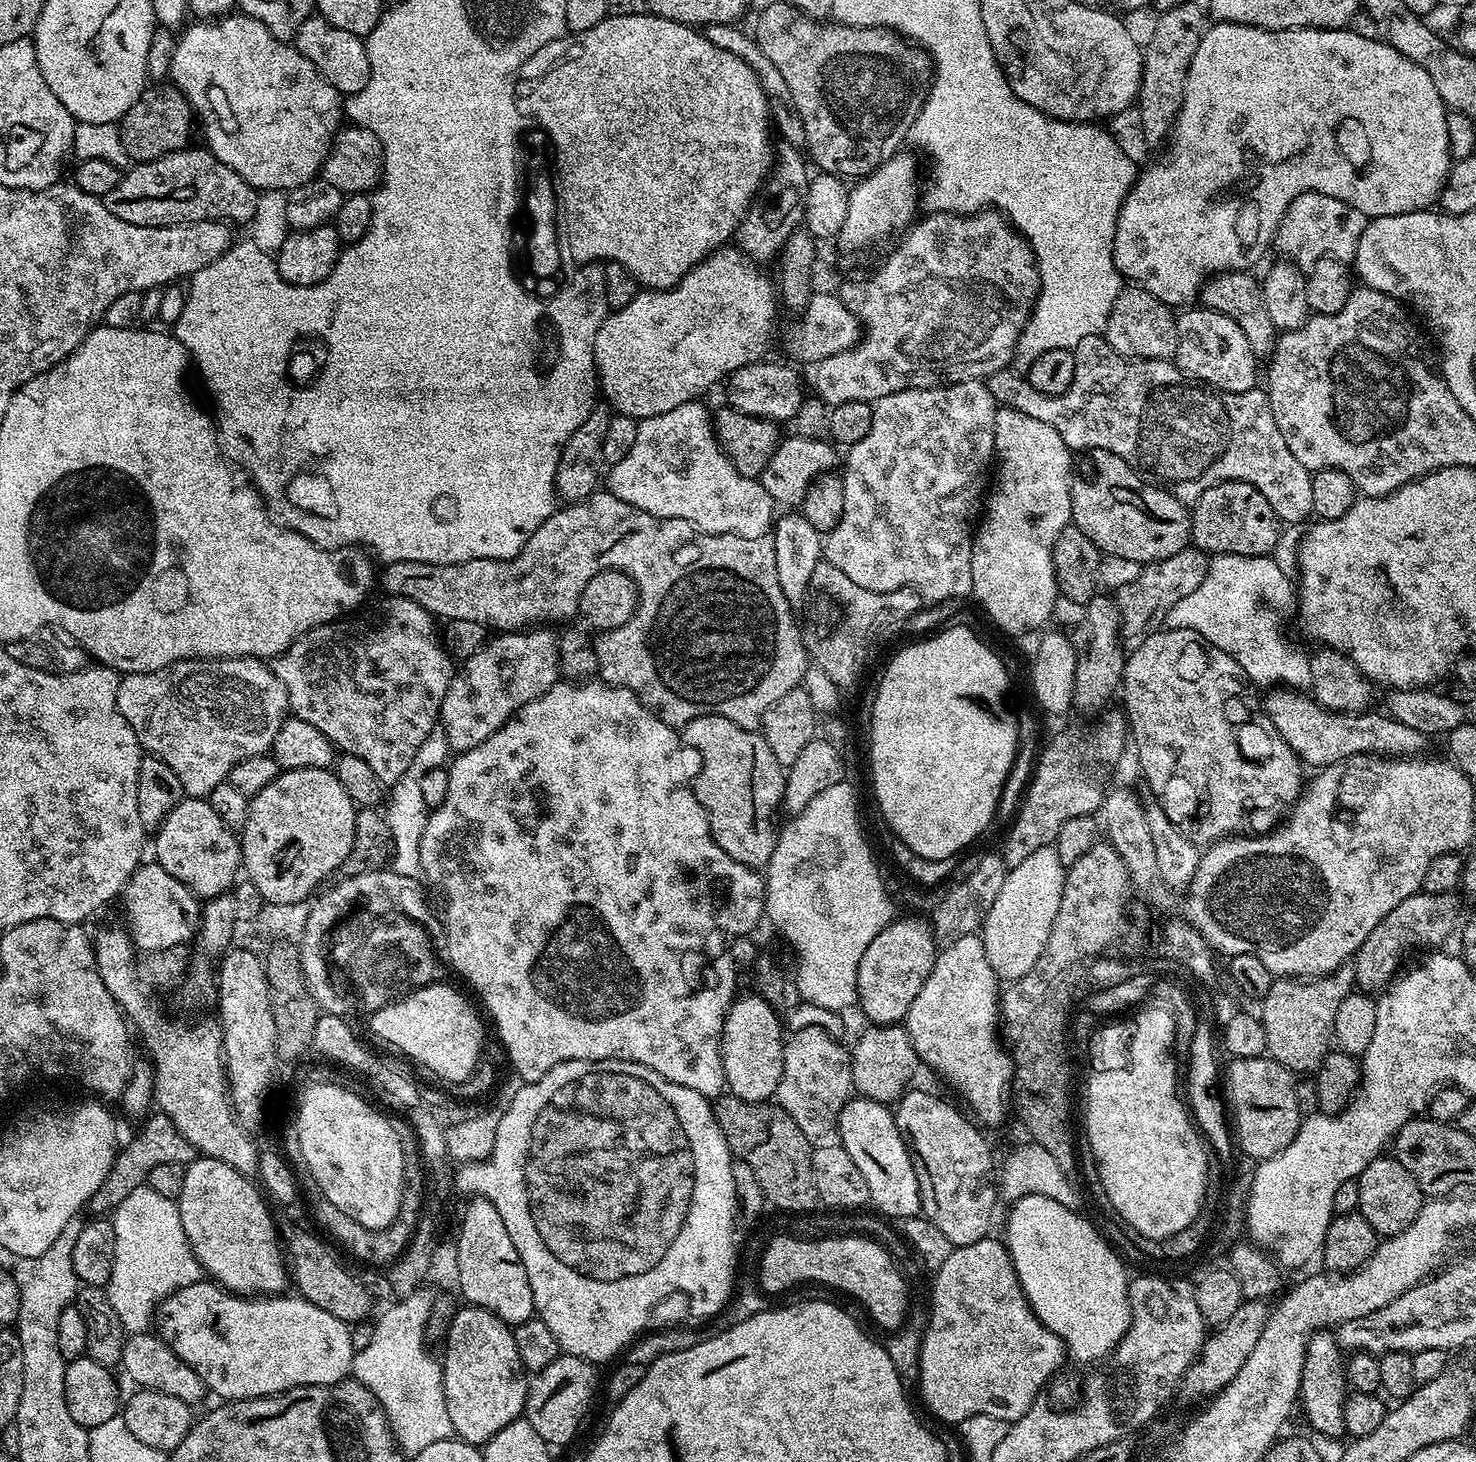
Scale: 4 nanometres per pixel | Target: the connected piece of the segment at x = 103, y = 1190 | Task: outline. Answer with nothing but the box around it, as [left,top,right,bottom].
[90,1114,197,1213]

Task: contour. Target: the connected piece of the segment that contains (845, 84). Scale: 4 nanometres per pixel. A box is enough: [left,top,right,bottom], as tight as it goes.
[812,39,934,178]

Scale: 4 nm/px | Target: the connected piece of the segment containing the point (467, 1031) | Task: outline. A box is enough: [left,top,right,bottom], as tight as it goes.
[372,982,484,1080]

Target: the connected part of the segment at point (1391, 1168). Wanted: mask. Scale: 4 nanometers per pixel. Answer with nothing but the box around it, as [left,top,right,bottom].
[1356,1154,1426,1238]

